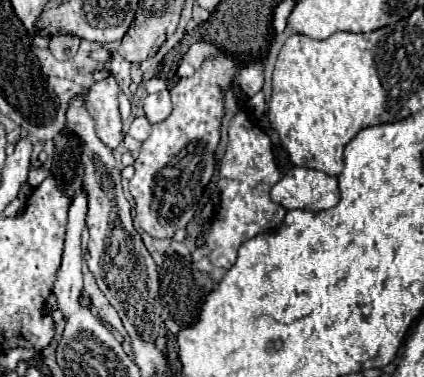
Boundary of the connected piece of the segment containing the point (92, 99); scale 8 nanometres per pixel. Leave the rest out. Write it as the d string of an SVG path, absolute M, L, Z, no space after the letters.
M110 75L98 81L86 95L88 113L96 119L96 135L110 147L116 149L122 143L122 121L118 113L118 83Z

